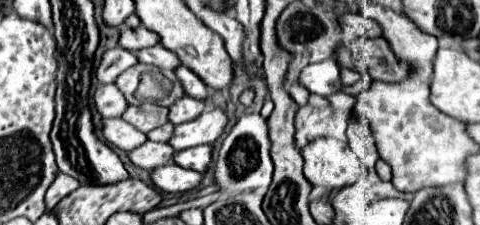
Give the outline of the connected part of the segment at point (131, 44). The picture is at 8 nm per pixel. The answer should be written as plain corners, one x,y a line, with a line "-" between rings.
139,26
135,30
125,28
121,32
121,38
119,38
119,46
123,46
125,50
131,50
131,52
143,50
143,48
151,48
157,42
159,42
159,36
155,32
151,32
151,30
147,30
145,26

